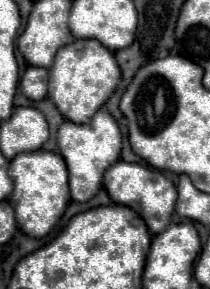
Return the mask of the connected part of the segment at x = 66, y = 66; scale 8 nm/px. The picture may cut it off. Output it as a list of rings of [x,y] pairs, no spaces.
[[[92,38],[74,40],[72,44],[60,48],[60,52],[54,58],[54,64],[50,68],[48,96],[54,100],[54,104],[66,120],[84,124],[84,120],[90,120],[92,114],[112,96],[118,80],[120,68],[116,64],[114,54],[108,48],[104,48],[98,40]]]

